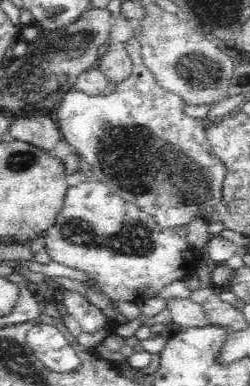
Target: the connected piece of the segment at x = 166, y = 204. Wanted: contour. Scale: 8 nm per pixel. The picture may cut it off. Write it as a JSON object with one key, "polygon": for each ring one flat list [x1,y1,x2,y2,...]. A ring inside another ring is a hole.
{"polygon":[[137,37,131,38,125,48,133,65,132,74,116,86,115,92,91,96,74,85,61,96,52,115,62,137,75,147,79,161,90,166,92,179,102,182,113,194,137,204,140,210,153,216,160,226,174,230,200,217,205,208,221,202,226,170,209,145,204,120,187,116,185,106,188,106,188,102,180,94,164,90,157,83,142,60]]}

